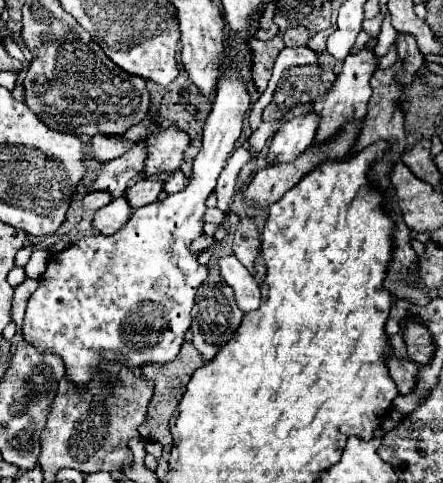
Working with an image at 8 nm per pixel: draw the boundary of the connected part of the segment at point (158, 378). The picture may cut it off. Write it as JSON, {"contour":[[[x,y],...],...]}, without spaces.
{"contour":[[[185,341],[181,345],[181,351],[179,351],[177,359],[173,359],[169,363],[149,363],[149,365],[141,367],[141,375],[155,383],[155,393],[153,393],[153,399],[149,403],[149,411],[147,411],[145,423],[141,423],[141,427],[139,427],[139,435],[145,441],[159,441],[161,445],[169,445],[173,441],[173,437],[169,433],[169,421],[171,421],[171,417],[177,411],[177,405],[179,405],[179,401],[181,401],[181,397],[185,393],[185,385],[189,383],[193,371],[199,369],[199,367],[203,367],[201,353],[189,341]]]}

